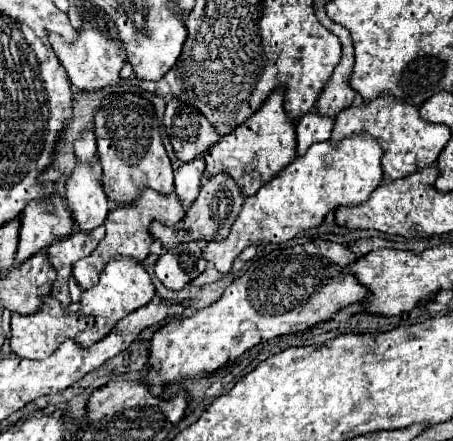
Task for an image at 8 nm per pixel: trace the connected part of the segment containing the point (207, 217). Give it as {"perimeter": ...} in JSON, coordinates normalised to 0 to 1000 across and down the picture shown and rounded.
{"perimeter":[[[506,395],[466,399],[461,408],[448,413],[435,454],[417,467],[417,476],[400,503],[391,503],[382,512],[364,512],[342,499],[333,508],[333,531],[338,531],[338,540],[351,540],[364,562],[382,562],[386,553],[395,553],[404,544],[492,544],[492,540],[501,540],[501,531],[536,467],[536,454],[541,454],[541,444],[532,440],[528,422],[519,417],[519,408]]]}

